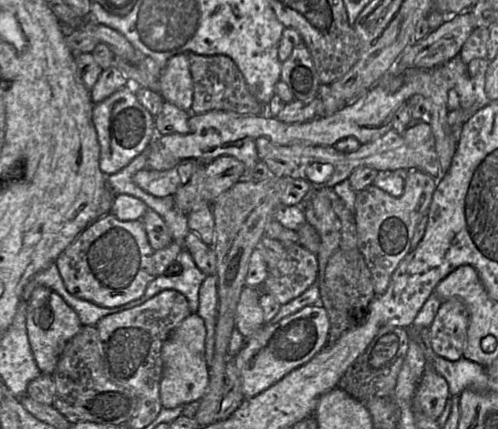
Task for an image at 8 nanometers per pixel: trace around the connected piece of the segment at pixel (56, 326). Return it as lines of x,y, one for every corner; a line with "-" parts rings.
35,288
27,302
26,328
35,362
42,374
53,375
66,344
81,330
80,319
64,299
50,288

